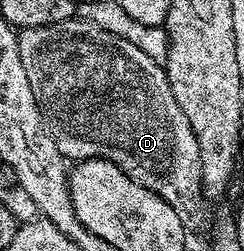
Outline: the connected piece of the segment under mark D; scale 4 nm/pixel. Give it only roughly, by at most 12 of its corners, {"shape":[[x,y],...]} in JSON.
{"shape":[[72,18],[18,33],[57,150],[208,223],[166,67]]}

